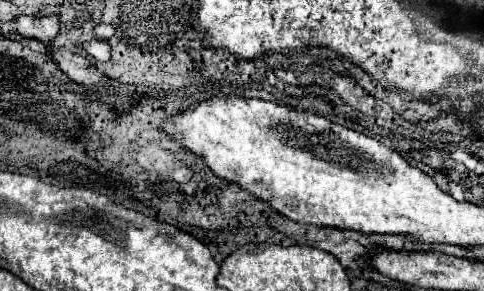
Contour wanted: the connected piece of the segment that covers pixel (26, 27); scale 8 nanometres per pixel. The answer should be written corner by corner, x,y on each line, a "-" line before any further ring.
20,16
16,18
16,30
26,36
26,38
36,38
42,42
52,42
54,36
58,34
60,18
58,16

